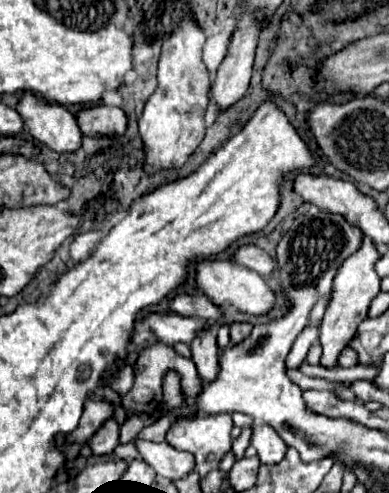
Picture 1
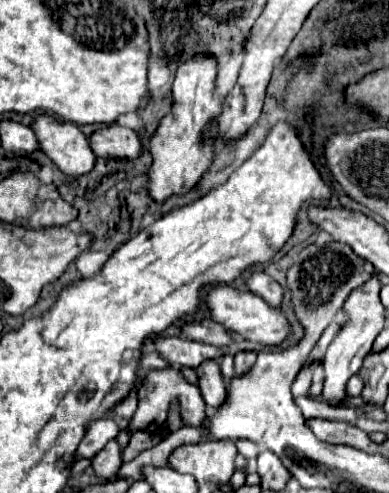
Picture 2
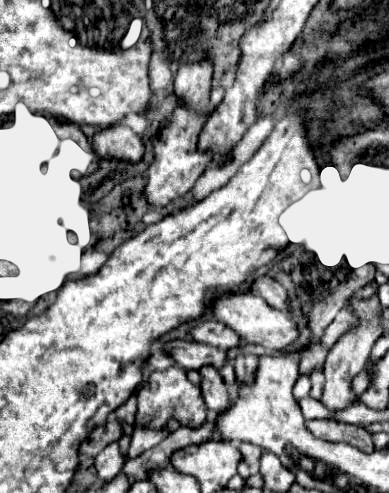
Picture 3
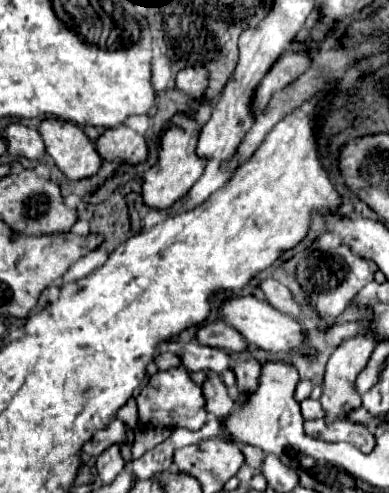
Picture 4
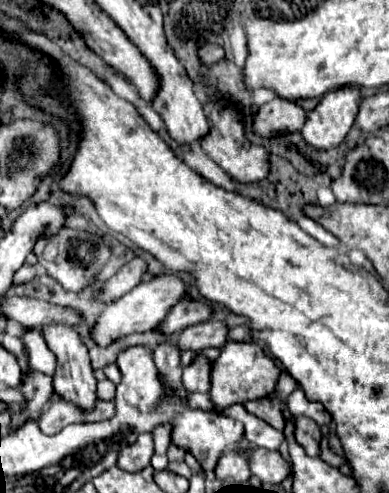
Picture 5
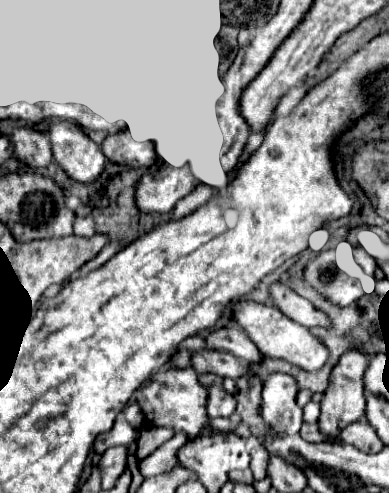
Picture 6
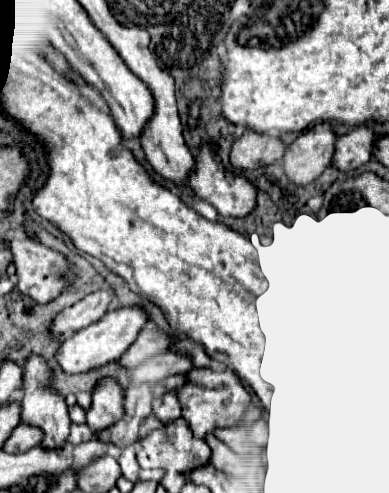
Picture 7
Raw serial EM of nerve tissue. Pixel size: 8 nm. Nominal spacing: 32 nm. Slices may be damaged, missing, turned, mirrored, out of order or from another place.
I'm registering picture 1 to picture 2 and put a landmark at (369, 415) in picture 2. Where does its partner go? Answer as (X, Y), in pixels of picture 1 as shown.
(367, 386)

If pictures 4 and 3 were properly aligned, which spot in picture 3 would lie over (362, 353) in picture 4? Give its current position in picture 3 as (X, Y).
(362, 353)

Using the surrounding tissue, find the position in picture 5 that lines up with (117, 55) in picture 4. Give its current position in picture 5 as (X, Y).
(283, 26)

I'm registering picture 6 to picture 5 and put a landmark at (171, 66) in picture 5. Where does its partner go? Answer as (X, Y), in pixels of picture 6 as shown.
(231, 90)

